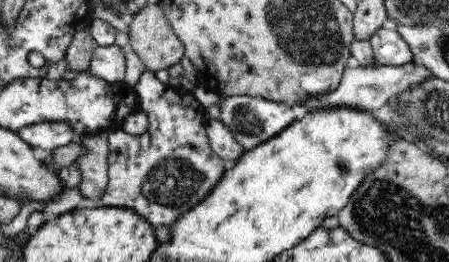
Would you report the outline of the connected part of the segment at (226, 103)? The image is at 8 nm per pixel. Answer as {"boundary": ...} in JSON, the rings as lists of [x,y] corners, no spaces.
{"boundary":[[[195,84],[191,90],[197,101],[204,107],[217,106],[220,111],[220,120],[233,133],[237,140],[246,150],[257,147],[263,141],[267,141],[280,133],[289,123],[296,120],[291,106],[283,102],[269,101],[261,97],[242,95],[225,95],[217,91],[211,91],[205,85]]]}

